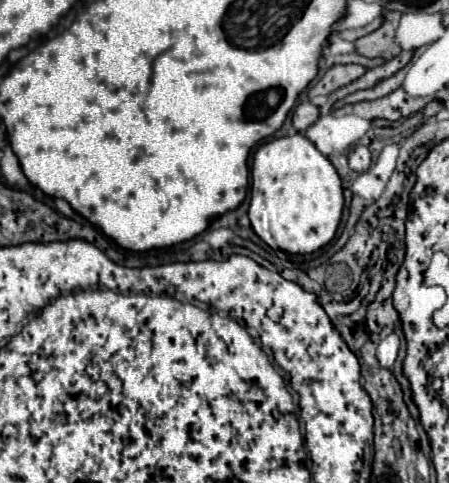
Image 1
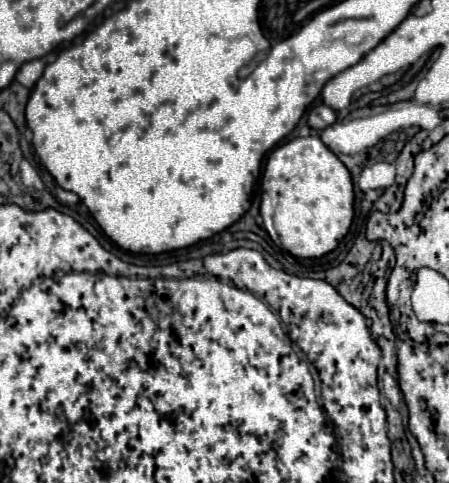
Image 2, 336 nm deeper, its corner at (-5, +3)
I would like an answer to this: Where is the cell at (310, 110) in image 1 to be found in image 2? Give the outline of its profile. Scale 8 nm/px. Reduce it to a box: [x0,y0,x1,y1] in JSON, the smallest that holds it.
[308,103,336,131]

